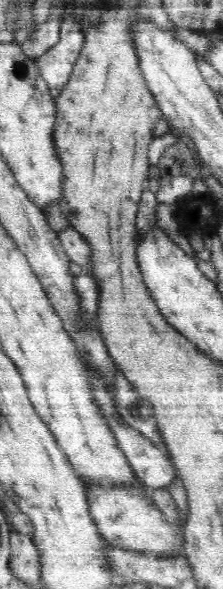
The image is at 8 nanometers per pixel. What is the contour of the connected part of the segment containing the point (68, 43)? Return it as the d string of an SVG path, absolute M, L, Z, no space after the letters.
M71 17L63 18L59 41L37 59L40 79L44 80L54 99L69 82L84 40L82 23L73 21Z

